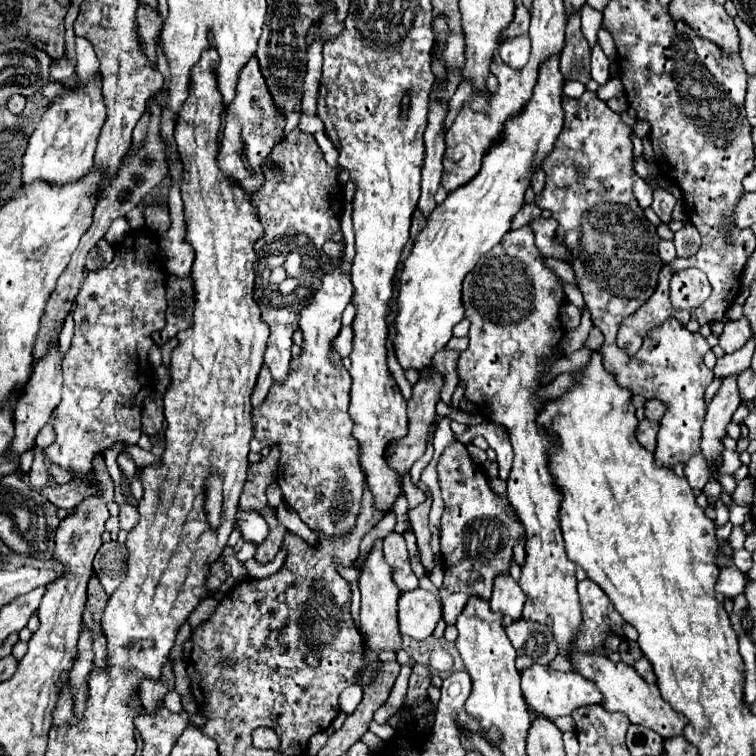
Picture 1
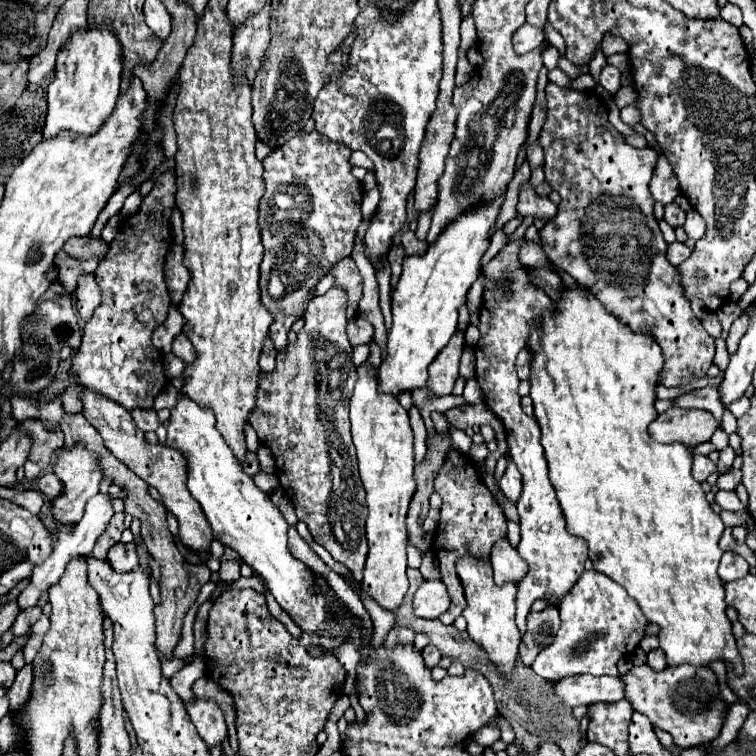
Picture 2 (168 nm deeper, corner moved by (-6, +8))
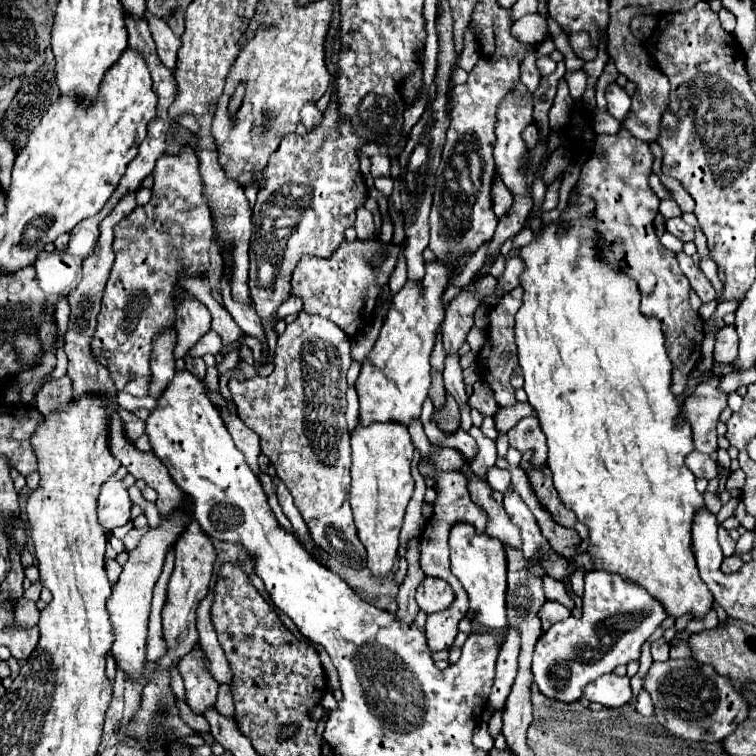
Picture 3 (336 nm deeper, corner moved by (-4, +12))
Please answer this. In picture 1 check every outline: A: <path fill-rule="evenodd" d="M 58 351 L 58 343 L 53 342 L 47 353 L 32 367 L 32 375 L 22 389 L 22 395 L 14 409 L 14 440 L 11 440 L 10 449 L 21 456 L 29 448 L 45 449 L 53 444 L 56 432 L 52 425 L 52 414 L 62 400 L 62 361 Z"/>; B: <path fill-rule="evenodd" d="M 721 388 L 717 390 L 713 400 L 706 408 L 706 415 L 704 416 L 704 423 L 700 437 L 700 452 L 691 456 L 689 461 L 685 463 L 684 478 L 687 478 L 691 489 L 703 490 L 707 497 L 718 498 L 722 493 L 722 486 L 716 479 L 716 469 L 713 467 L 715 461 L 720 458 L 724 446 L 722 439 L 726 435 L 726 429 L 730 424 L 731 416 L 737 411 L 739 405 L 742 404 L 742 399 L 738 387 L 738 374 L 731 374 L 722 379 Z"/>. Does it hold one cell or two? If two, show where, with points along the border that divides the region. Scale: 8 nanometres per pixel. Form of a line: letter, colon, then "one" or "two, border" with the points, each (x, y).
A: two, border (51, 423), (49, 422), (36, 435), (36, 446)
B: two, border (701, 450), (710, 473), (707, 483), (703, 487), (704, 490)

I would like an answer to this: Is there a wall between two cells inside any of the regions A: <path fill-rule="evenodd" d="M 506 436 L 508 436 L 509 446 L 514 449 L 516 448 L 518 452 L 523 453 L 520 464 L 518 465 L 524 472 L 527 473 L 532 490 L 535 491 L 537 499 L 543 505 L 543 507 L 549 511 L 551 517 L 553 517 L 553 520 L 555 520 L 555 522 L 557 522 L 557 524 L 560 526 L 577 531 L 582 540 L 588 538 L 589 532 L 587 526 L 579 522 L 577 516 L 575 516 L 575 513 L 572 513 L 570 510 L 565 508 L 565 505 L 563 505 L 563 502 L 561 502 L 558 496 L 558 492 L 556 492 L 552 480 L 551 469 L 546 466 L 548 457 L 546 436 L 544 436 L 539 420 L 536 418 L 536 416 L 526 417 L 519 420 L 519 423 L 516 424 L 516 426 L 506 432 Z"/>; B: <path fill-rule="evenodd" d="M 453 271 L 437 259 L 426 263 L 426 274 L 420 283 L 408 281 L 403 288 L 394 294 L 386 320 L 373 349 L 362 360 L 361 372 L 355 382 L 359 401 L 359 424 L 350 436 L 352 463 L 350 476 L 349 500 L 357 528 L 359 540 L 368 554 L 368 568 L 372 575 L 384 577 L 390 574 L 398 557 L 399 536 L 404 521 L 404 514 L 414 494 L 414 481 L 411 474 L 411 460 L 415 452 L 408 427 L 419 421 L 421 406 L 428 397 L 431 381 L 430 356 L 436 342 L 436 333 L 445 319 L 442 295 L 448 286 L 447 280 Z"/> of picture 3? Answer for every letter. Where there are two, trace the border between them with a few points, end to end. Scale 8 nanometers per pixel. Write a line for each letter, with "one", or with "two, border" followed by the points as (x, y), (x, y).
A: two, border (523, 453), (528, 450), (531, 452), (530, 463), (534, 467), (545, 465)
B: two, border (359, 424), (366, 426), (373, 422), (395, 422), (407, 427)

